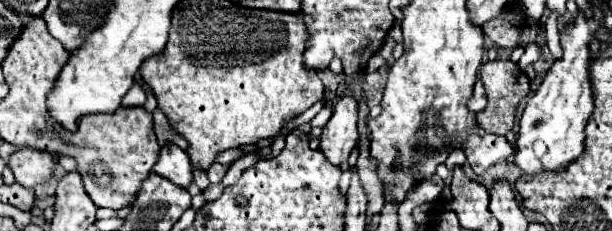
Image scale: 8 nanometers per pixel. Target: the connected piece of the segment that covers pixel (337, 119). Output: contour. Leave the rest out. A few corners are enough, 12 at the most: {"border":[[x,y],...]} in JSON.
{"border":[[342,97],[320,135],[320,151],[340,165],[358,143],[358,101]]}

